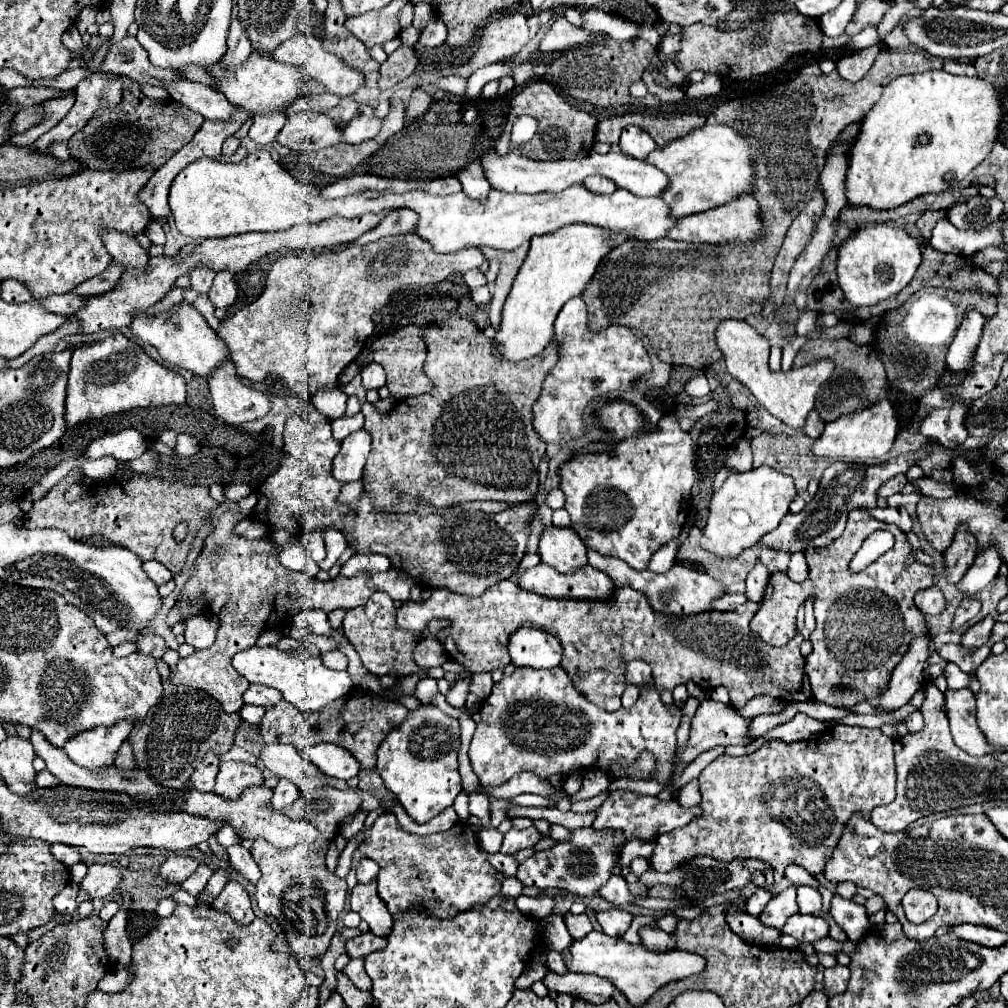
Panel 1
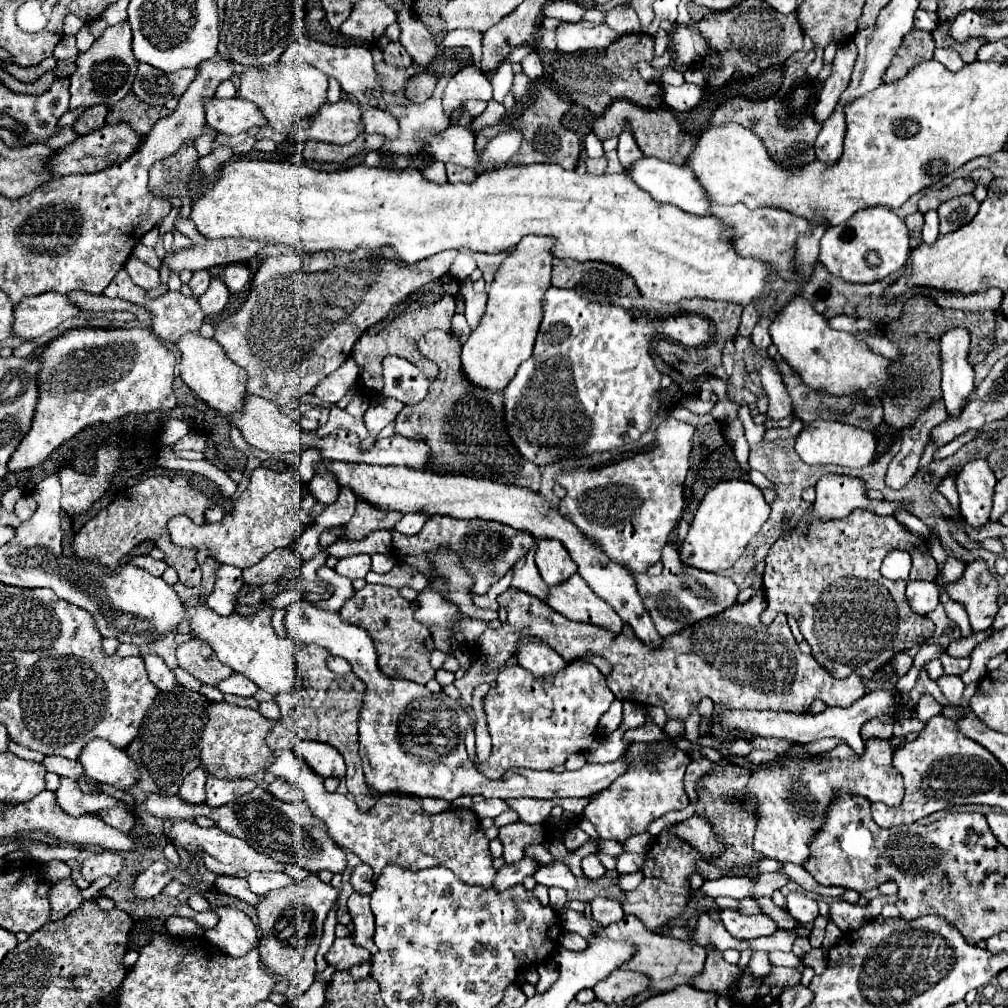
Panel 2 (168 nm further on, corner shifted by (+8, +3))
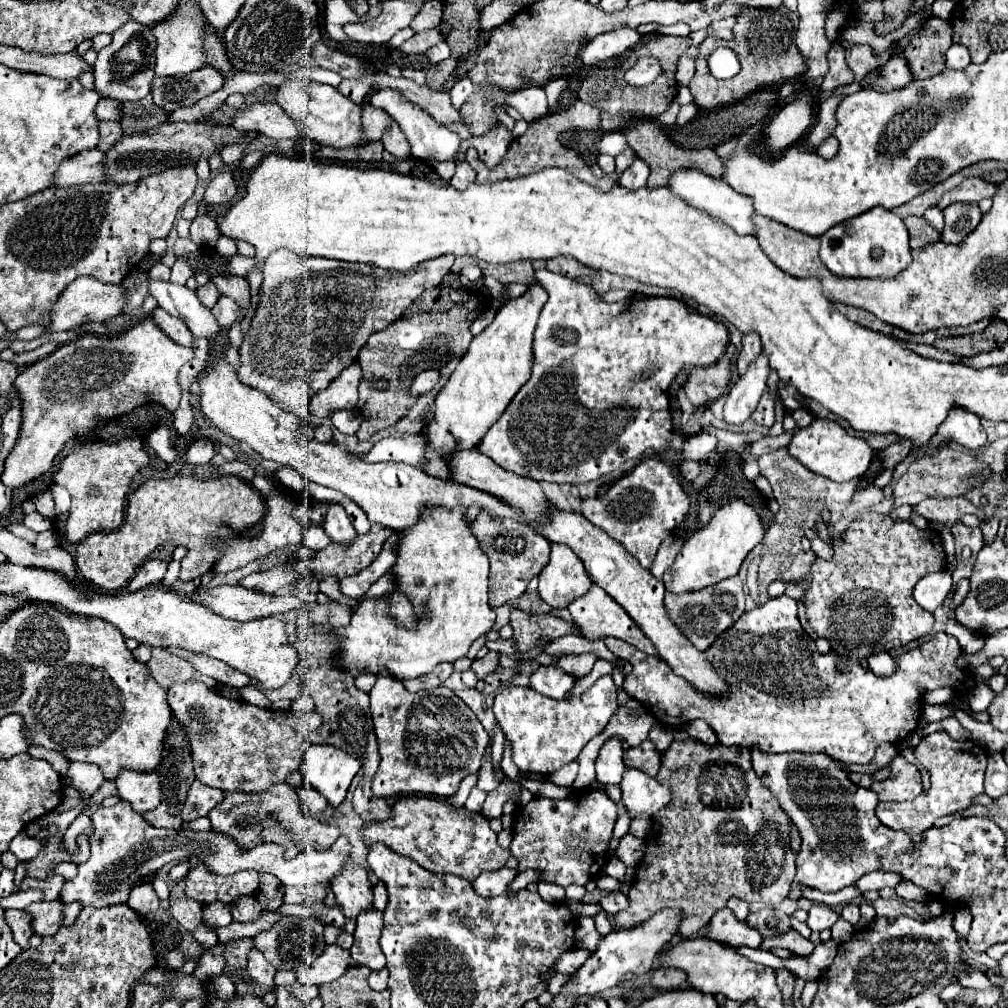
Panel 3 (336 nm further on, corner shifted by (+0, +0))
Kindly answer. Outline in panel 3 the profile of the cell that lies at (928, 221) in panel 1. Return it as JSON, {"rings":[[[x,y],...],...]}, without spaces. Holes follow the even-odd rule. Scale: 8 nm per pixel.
{"rings":[[[906,217],[904,219],[908,231],[910,231],[910,247],[918,249],[918,247],[926,247],[932,241],[940,239],[940,233],[936,229],[932,229],[932,225],[924,219],[924,217]]]}

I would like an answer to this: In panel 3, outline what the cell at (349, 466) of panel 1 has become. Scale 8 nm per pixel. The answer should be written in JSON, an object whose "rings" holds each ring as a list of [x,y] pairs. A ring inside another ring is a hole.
{"rings":[[[326,503],[326,517],[324,517],[324,531],[332,537],[336,543],[348,543],[356,537],[354,527],[350,525],[346,511],[340,503]]]}

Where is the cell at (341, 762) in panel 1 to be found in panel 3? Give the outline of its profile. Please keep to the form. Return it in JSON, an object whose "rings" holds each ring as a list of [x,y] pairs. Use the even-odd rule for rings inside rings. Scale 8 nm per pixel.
{"rings":[[[310,745],[300,773],[310,787],[328,799],[330,805],[338,807],[344,801],[346,791],[360,767],[362,763],[356,757],[332,745]]]}

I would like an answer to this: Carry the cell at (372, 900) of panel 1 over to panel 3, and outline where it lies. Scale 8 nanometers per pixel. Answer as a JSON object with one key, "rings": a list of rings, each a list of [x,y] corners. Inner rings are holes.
{"rings":[[[378,909],[360,911],[356,919],[354,947],[350,949],[354,963],[364,965],[368,969],[382,969],[386,965],[386,957],[378,945],[380,929],[382,929],[382,911]]]}

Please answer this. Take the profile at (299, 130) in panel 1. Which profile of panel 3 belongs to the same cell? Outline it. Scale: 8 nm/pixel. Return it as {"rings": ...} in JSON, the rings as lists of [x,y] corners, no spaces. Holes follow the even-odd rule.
{"rings":[[[364,103],[362,109],[362,129],[364,129],[364,139],[368,141],[376,141],[382,137],[384,129],[388,127],[390,119],[388,113],[384,113],[382,109],[376,109],[370,103]]]}

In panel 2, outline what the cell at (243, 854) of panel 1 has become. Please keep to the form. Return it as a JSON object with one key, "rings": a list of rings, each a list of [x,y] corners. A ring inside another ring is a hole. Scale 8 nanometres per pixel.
{"rings":[[[256,872],[256,874],[248,874],[246,880],[254,894],[266,894],[270,890],[286,888],[292,884],[292,878],[282,872]]]}

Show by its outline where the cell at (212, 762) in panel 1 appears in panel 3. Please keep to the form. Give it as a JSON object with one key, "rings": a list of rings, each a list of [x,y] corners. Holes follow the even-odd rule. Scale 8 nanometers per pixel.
{"rings":[[[194,781],[188,795],[186,795],[186,803],[182,809],[182,819],[184,821],[194,821],[196,817],[204,817],[208,815],[208,811],[212,807],[216,807],[222,801],[224,793],[220,789],[212,789],[206,787],[200,781]]]}

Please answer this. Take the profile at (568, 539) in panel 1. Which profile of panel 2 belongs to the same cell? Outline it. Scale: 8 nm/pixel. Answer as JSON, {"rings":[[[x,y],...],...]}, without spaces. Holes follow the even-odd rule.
{"rings":[[[538,540],[536,566],[548,588],[566,582],[572,574],[578,572],[578,566],[558,540]]]}

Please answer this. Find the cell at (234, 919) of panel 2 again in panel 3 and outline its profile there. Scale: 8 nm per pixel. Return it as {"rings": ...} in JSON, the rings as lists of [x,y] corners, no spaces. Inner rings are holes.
{"rings":[[[252,947],[248,951],[248,967],[246,967],[246,973],[252,981],[260,983],[264,989],[270,989],[274,985],[274,973],[276,973],[276,967],[272,967],[266,957],[256,951],[256,947]]]}

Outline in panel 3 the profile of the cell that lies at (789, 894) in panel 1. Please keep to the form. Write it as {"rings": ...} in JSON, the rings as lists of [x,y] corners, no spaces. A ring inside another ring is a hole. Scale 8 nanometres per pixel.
{"rings":[[[722,909],[710,919],[710,927],[706,929],[704,935],[720,943],[744,945],[744,947],[760,947],[764,939],[760,937],[760,933],[756,933],[756,929],[748,927],[746,921],[736,919],[730,909]]]}

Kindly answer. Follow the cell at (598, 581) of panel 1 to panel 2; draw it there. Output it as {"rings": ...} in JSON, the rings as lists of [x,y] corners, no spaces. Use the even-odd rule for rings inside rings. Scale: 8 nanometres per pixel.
{"rings":[[[574,574],[564,586],[556,586],[556,590],[548,590],[550,600],[548,606],[566,616],[568,620],[588,622],[600,628],[606,628],[614,634],[620,634],[624,628],[622,618],[612,610],[608,602],[598,598],[586,580],[580,574]]]}

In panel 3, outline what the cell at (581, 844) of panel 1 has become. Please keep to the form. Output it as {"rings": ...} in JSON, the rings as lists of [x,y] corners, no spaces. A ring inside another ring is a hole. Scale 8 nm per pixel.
{"rings":[[[502,867],[498,871],[486,871],[472,883],[472,887],[482,897],[504,895],[508,891],[508,885],[516,879],[516,873],[518,869],[508,869],[508,867]]]}

